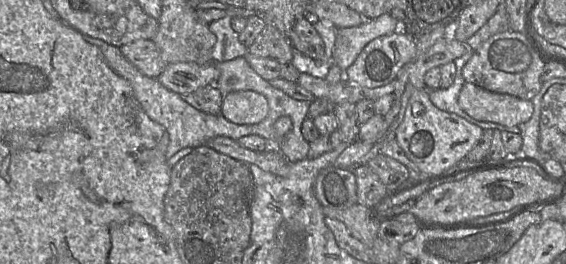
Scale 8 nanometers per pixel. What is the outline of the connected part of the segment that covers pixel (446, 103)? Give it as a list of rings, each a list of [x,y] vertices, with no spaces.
[[[468,47],[468,50],[461,57],[457,58],[454,61],[456,66],[456,75],[454,82],[447,89],[438,88],[432,91],[429,94],[431,102],[439,109],[457,114],[460,117],[466,119],[468,122],[478,125],[483,130],[497,129],[500,131],[509,131],[521,135],[521,130],[518,126],[508,127],[498,123],[478,121],[472,118],[459,106],[458,104],[459,93],[461,91],[462,86],[466,82],[463,77],[463,67],[471,58],[473,51],[474,50]]]

